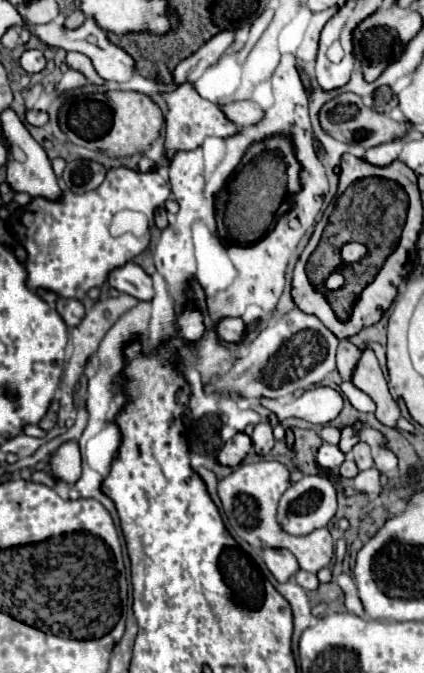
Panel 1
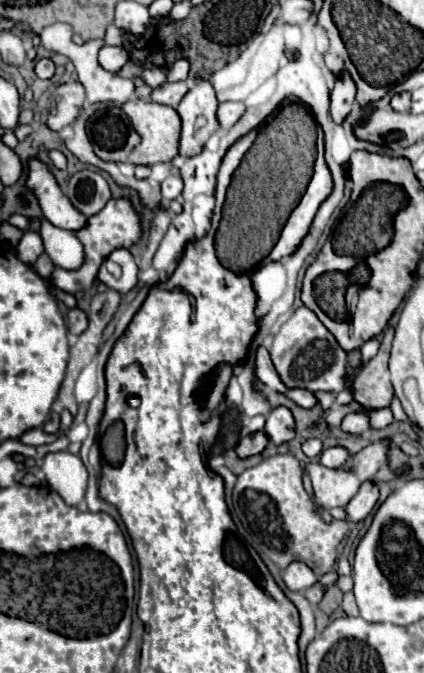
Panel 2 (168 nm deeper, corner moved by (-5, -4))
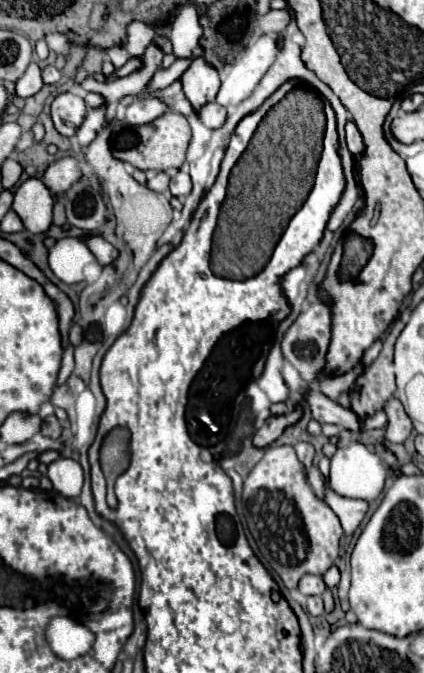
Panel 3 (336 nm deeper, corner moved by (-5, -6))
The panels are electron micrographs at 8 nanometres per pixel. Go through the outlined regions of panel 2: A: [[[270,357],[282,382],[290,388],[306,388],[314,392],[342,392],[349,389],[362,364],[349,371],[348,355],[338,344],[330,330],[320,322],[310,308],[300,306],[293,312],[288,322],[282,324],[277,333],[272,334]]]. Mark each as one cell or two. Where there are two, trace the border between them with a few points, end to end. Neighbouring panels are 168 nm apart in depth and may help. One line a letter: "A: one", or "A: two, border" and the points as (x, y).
A: one

